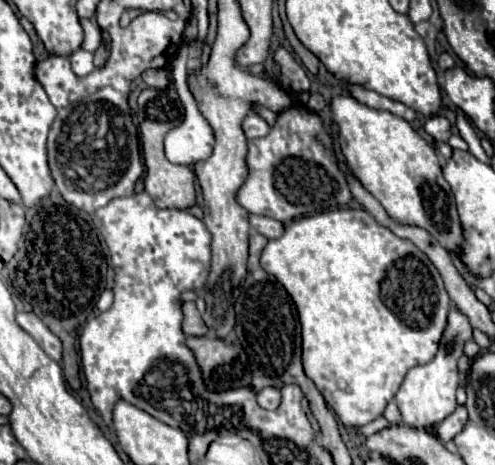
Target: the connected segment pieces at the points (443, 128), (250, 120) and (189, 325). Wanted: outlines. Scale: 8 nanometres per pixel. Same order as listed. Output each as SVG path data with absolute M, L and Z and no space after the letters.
M444 116L426 118L424 130L438 142L448 142L448 138L450 138L450 122Z
M250 112L246 118L244 118L244 124L242 124L242 130L246 134L246 138L262 138L270 132L270 126L254 112Z
M186 302L182 306L182 312L184 312L184 322L182 322L182 332L186 336L206 336L210 332L210 328L202 322L202 316L200 312L196 310L194 302Z

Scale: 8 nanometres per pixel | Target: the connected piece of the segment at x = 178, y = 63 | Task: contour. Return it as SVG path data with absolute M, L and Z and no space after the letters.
M184 42L178 52L174 54L174 60L172 60L172 78L174 78L174 84L176 84L176 90L178 90L178 96L180 96L180 102L184 106L184 120L182 124L178 124L178 128L172 128L166 138L164 138L164 150L166 150L166 158L174 164L184 164L184 166L192 166L196 164L198 160L206 160L210 154L212 154L212 148L214 148L214 132L210 128L210 124L206 122L206 118L202 116L200 108L198 108L198 102L194 100L190 88L188 88L188 72L186 72L186 62L188 62L188 44Z

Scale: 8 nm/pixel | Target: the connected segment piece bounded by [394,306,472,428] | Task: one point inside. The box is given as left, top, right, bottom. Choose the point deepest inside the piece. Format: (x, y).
(428, 394)

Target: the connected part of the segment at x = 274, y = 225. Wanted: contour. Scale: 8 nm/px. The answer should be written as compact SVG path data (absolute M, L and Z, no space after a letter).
M250 216L250 226L266 238L280 238L284 232L284 224L268 216Z

